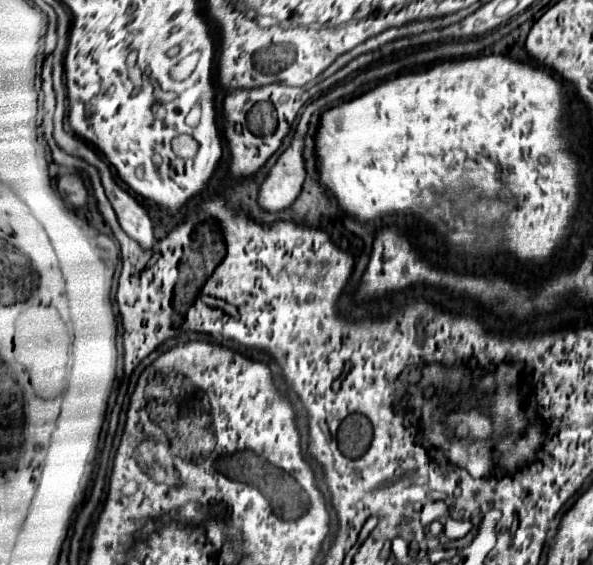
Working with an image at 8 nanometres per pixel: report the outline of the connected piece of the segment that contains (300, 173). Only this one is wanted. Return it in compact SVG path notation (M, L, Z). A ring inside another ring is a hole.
M313 104L305 110L299 128L293 134L291 146L277 158L267 178L259 186L257 202L267 212L281 212L289 208L301 192L305 180L305 164L303 164L303 134L307 132L309 118L313 114Z

